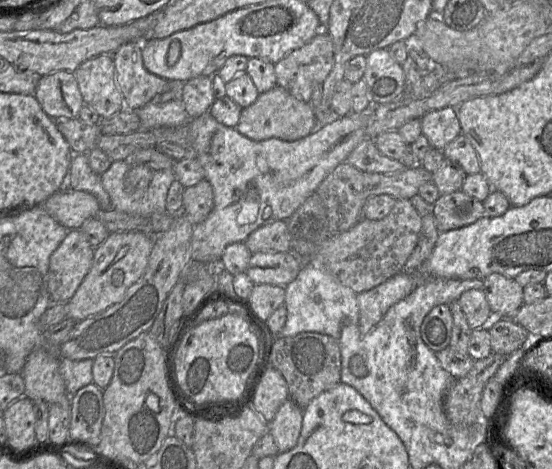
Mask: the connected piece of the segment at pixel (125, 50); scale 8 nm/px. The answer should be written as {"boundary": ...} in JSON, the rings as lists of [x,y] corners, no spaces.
{"boundary":[[[131,41],[123,44],[113,54],[113,60],[116,83],[127,109],[137,110],[157,95],[169,90],[169,81],[145,68],[140,42]]]}

